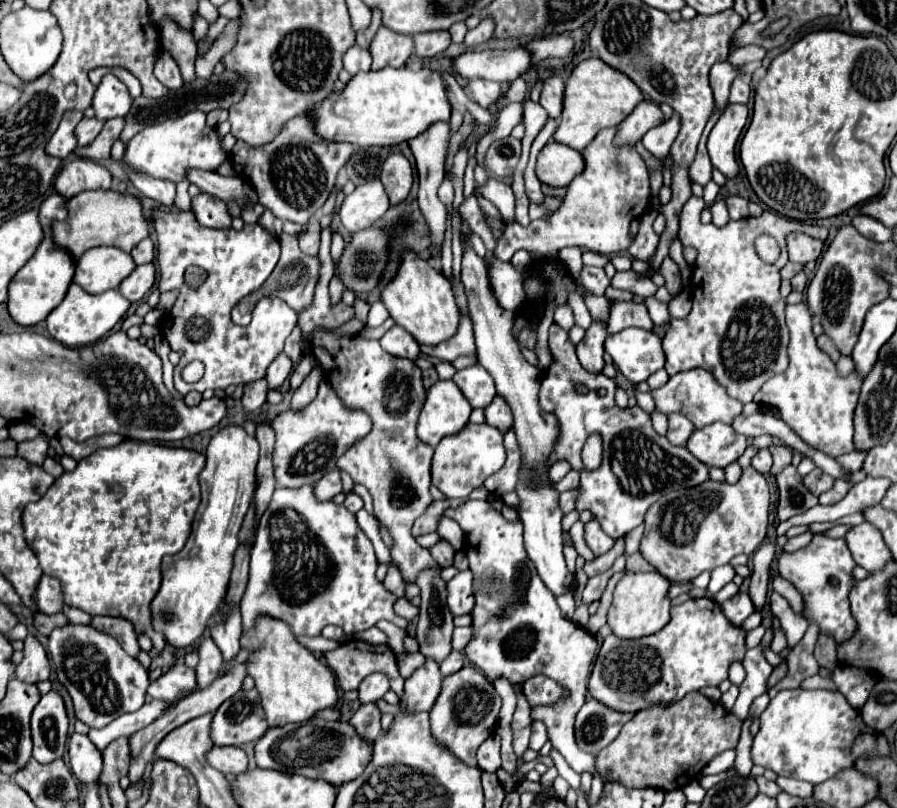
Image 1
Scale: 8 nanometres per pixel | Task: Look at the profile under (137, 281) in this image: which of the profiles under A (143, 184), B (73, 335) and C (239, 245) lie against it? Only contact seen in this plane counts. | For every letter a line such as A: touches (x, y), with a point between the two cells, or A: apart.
A: apart
B: touches (124, 296)
C: touches (157, 272)

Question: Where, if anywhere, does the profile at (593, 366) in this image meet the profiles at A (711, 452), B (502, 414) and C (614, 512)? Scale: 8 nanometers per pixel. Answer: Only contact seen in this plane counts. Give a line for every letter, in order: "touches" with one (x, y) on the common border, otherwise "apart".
A: apart
B: apart
C: touches (581, 363)

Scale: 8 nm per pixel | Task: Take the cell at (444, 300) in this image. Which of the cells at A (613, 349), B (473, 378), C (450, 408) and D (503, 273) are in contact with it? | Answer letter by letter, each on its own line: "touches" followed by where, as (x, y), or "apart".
A: apart
B: apart
C: apart
D: apart

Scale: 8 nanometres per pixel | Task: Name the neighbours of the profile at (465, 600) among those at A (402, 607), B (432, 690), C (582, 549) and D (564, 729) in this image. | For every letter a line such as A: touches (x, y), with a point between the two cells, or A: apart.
A: apart
B: apart
C: apart
D: touches (472, 590)

